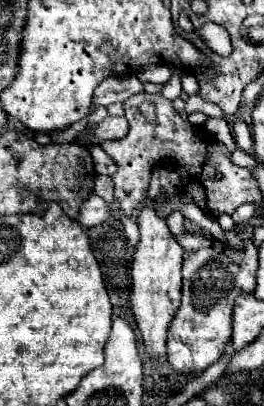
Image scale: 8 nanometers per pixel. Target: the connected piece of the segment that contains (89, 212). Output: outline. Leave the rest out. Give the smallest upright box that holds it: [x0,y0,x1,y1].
[76,194,110,228]

